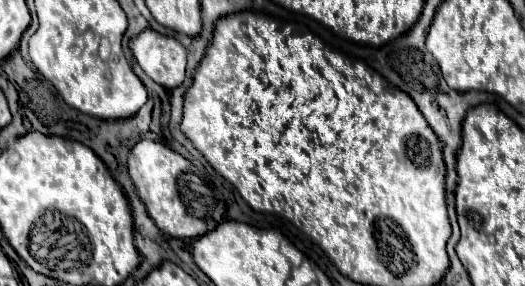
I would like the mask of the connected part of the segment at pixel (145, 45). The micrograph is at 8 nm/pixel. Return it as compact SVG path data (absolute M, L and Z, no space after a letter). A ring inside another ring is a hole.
M148 28L130 42L130 48L140 68L154 82L168 90L174 90L184 82L186 50L178 40Z

